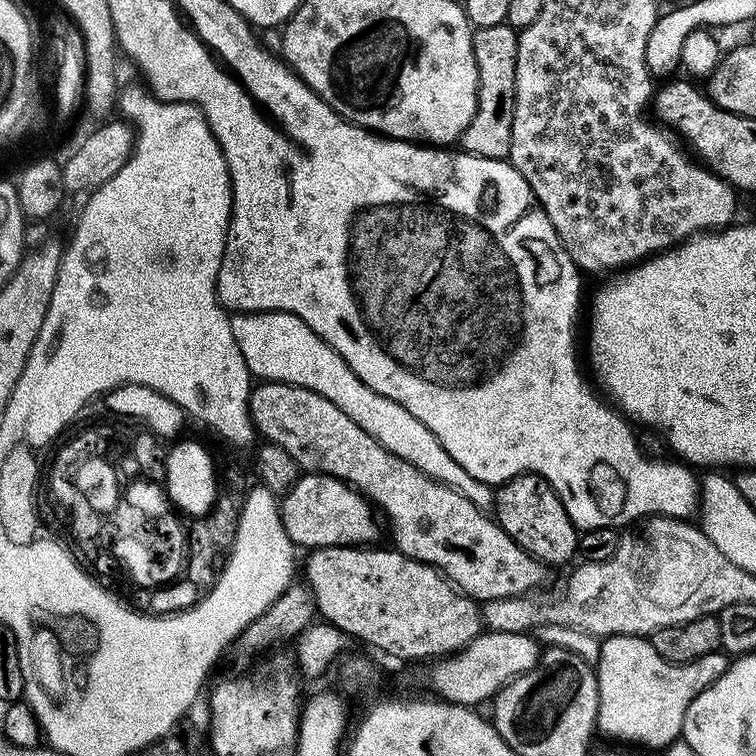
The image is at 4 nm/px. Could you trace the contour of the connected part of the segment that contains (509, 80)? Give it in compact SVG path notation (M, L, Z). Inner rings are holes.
M505 22L478 28L472 34L472 49L478 66L478 102L476 113L462 137L463 151L471 156L508 160L510 134L516 105L516 51L520 45L517 29Z

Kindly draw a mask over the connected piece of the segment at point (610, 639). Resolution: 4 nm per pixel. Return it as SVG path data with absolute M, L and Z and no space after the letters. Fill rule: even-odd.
M605 636L600 641L600 658L594 665L600 695L597 729L625 745L641 744L644 748L663 750L681 739L690 702L710 687L729 663L729 657L717 650L702 654L702 658L689 664L671 664L654 650L651 639Z

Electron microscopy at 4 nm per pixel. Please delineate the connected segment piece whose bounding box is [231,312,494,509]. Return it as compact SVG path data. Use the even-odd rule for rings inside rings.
M237 312L231 322L234 342L238 342L238 350L242 350L242 358L253 377L264 382L302 386L322 394L322 398L334 402L342 414L354 418L354 422L386 446L386 450L398 454L398 458L410 462L431 480L450 485L480 508L487 509L493 503L494 492L489 485L470 478L470 474L446 454L442 442L438 442L432 431L422 426L410 410L370 390L370 386L360 381L348 363L321 336L314 334L302 318L289 312Z

